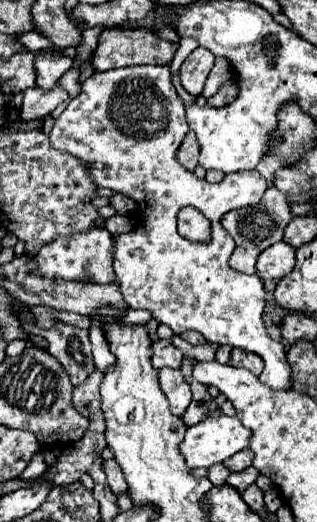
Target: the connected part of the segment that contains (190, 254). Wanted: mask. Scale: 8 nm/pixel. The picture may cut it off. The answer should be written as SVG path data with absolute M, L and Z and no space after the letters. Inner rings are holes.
M128 66L118 70L94 72L88 80L84 80L82 92L74 100L70 100L64 112L56 118L50 132L50 144L56 150L76 156L84 164L88 178L96 186L110 188L112 192L124 194L138 204L134 228L116 236L114 252L116 282L120 284L122 296L128 306L134 310L150 312L160 324L170 326L174 334L198 330L208 342L230 344L248 352L256 352L266 364L264 372L258 376L260 382L272 390L292 390L292 368L286 362L284 346L282 342L272 340L264 328L264 284L258 276L240 274L228 266L228 258L232 256L236 242L220 226L220 218L226 212L260 204L268 184L256 170L240 170L226 174L224 180L216 184L196 178L194 172L188 172L176 160L176 150L182 144L186 132L186 108L172 84L170 66ZM186 206L194 206L206 218L210 218L212 234L208 242L192 242L178 234L178 212Z

